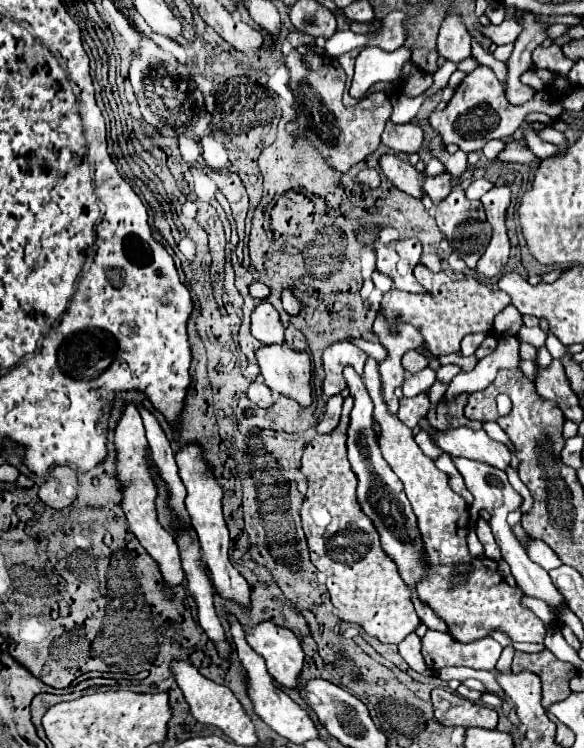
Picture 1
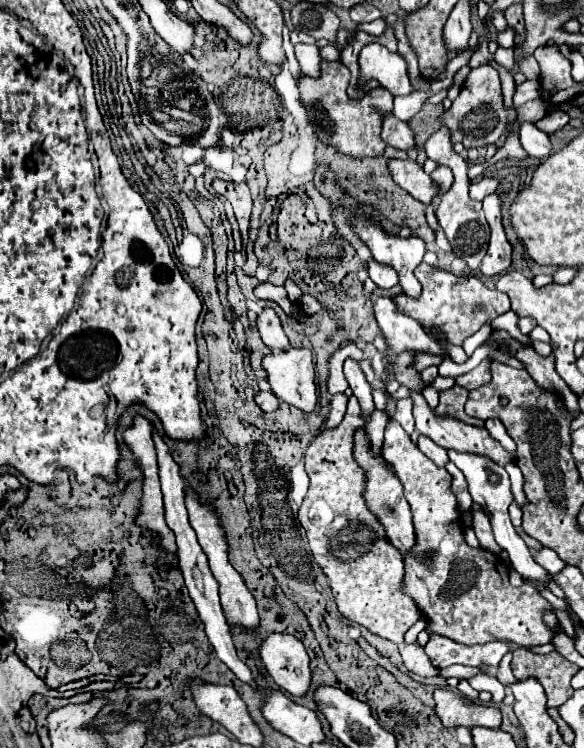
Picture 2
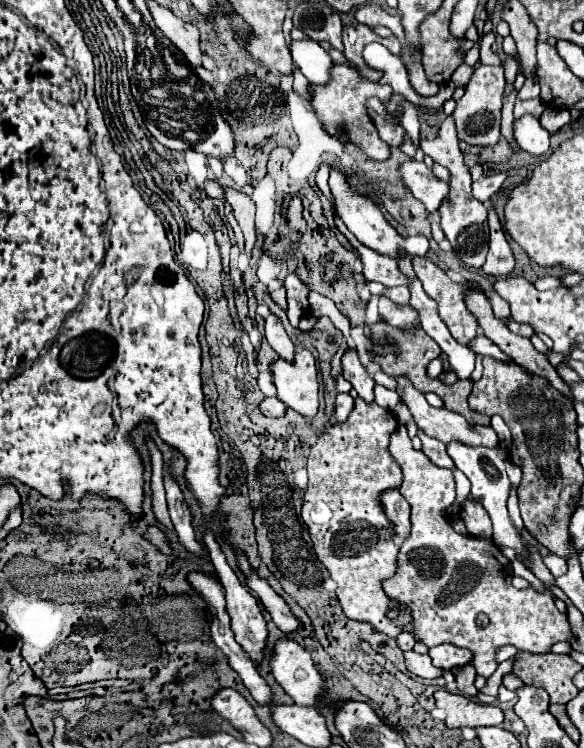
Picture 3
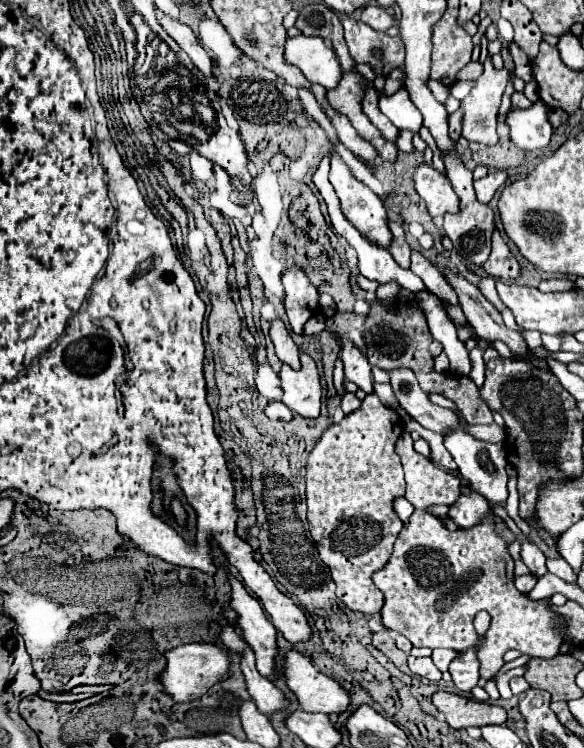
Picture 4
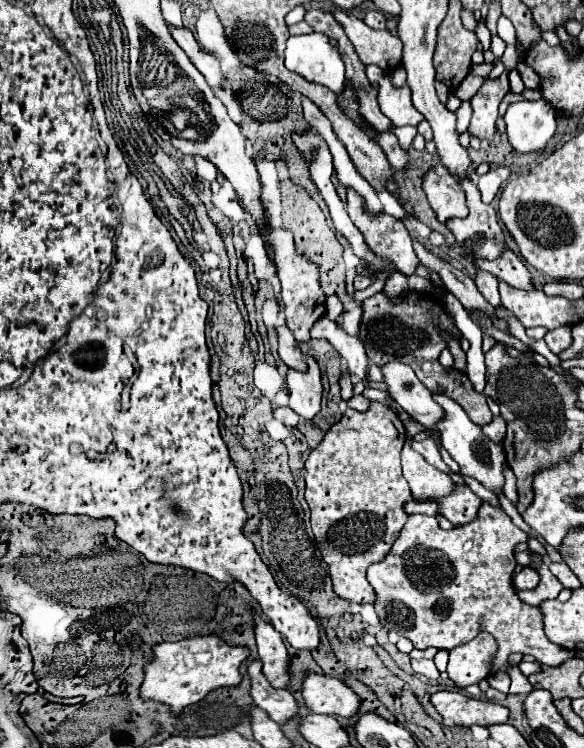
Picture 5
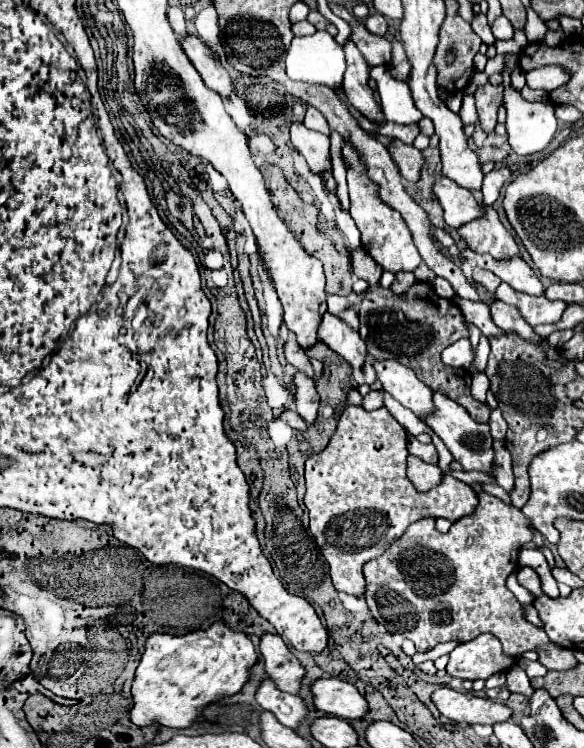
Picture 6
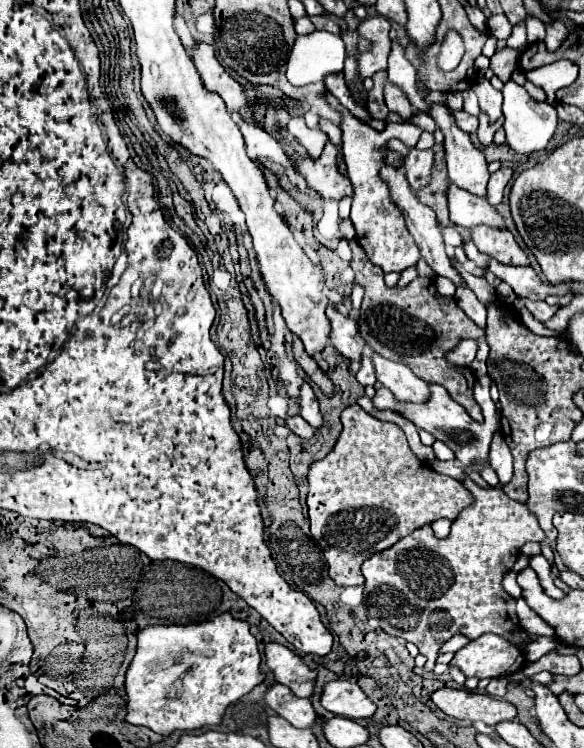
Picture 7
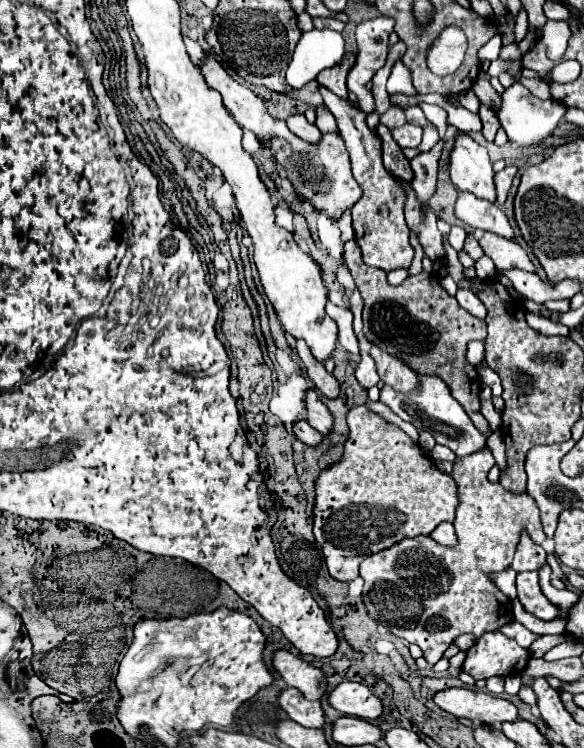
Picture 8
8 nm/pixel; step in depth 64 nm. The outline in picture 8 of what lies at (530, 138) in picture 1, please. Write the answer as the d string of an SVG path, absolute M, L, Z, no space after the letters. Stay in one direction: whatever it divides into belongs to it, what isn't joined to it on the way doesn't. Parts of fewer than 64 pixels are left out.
M518 82L514 86L510 86L508 90L502 92L502 102L496 108L496 118L500 120L502 128L506 130L510 142L516 142L520 146L528 146L528 144L536 144L540 140L544 140L546 136L552 134L552 130L556 128L556 124L560 122L560 118L564 116L566 106L556 102L556 100L544 100L540 102L536 96L532 96L528 92L528 88L520 86Z

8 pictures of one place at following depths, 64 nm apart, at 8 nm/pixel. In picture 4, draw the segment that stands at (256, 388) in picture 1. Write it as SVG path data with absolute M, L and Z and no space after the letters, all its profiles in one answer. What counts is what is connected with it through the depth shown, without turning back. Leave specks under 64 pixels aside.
M270 402L266 408L266 416L270 420L282 420L282 422L290 422L294 418L294 412L288 410L288 406L284 406L282 402Z

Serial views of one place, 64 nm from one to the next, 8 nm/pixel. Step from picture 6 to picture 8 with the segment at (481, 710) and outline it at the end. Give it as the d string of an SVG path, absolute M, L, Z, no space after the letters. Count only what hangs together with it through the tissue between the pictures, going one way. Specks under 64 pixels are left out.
M446 688L436 694L436 704L458 718L468 718L486 726L518 720L518 710L512 702L470 688Z

